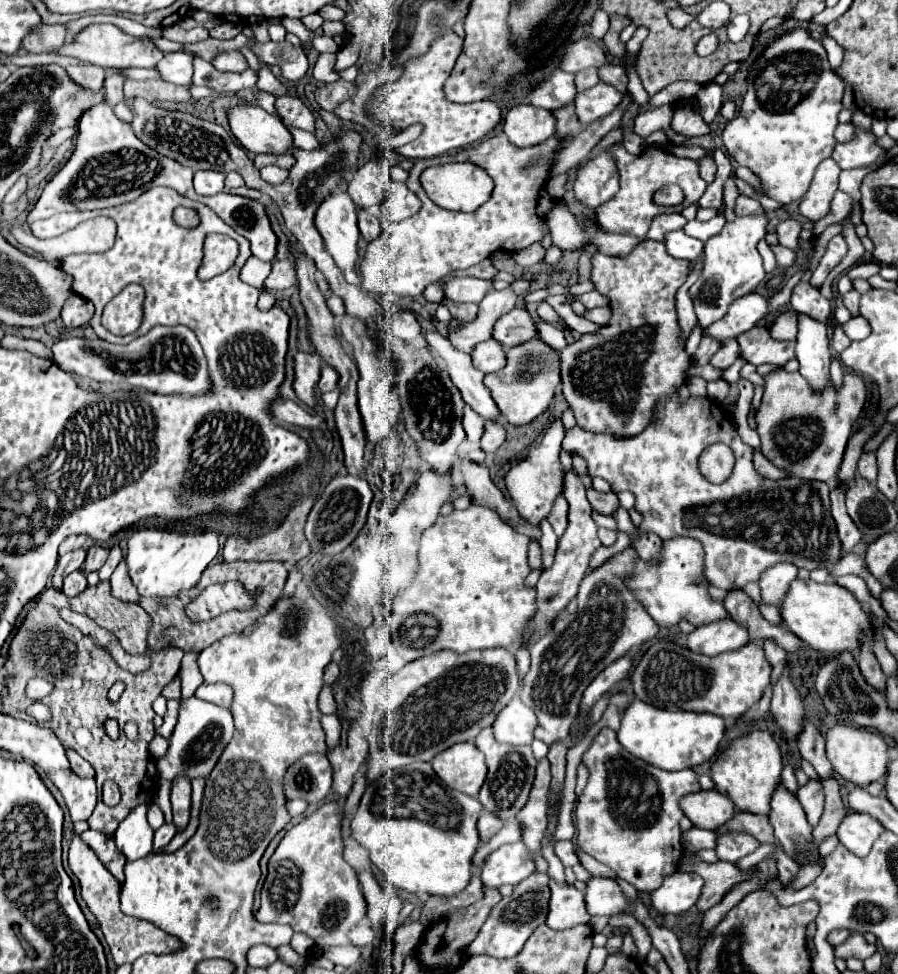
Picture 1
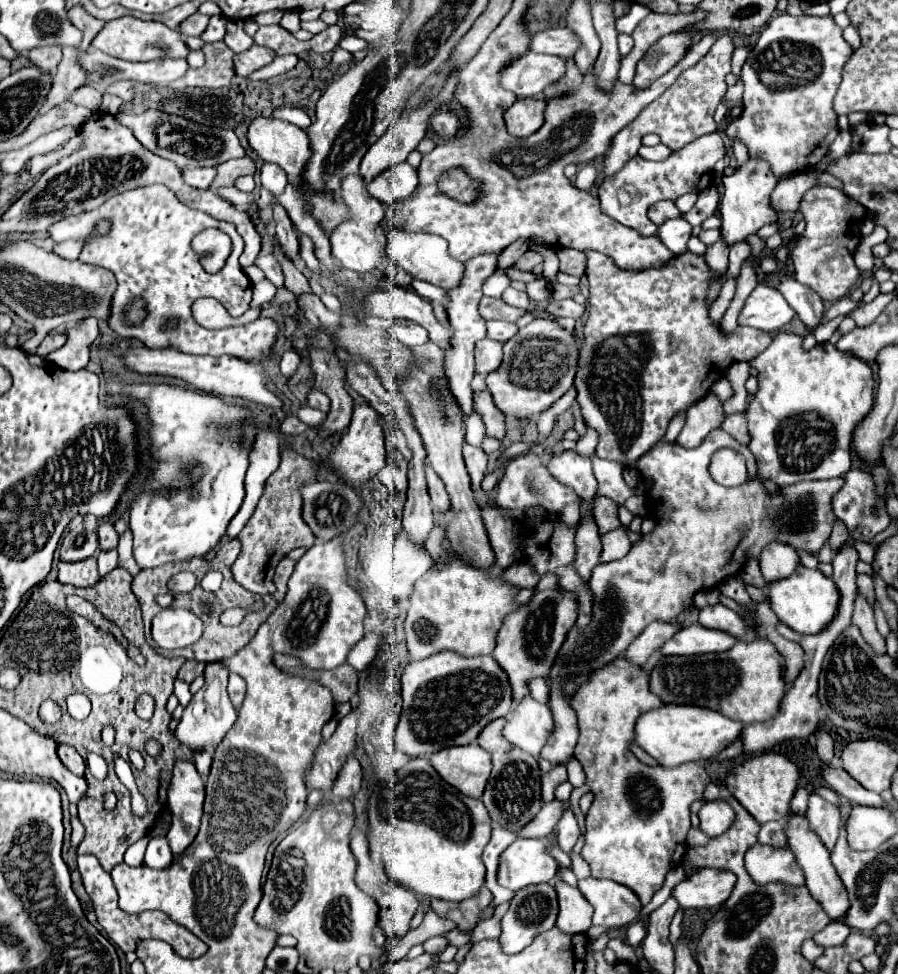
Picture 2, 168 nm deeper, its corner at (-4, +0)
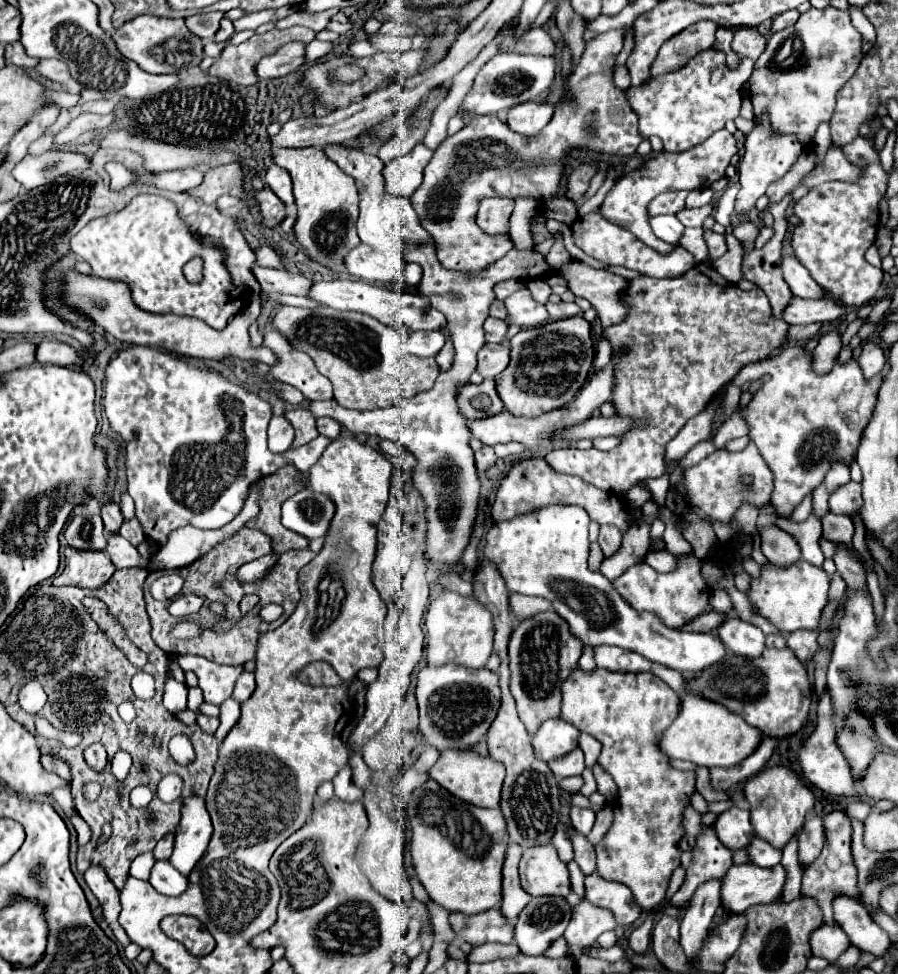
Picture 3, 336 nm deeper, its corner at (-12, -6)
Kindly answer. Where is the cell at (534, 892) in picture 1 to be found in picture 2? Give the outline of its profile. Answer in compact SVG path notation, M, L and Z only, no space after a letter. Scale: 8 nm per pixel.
M535 884L535 886L527 886L521 888L519 892L515 892L507 914L503 916L501 922L501 948L505 954L517 954L523 948L527 948L541 932L549 930L555 926L555 918L557 918L557 894L555 888L551 884Z

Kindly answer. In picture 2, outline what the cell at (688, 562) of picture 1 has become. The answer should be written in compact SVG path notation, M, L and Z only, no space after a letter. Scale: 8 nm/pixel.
M715 604L715 606L701 608L699 610L699 624L705 626L705 628L729 632L735 638L743 638L745 636L743 620L733 610L725 608L723 604Z

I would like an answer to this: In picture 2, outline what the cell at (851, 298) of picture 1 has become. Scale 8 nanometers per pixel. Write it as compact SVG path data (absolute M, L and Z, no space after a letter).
M841 298L841 300L837 300L825 314L823 314L823 322L829 322L833 316L839 316L839 314L849 314L849 312L853 312L857 306L859 306L861 302L855 302L855 300L851 300L851 298Z

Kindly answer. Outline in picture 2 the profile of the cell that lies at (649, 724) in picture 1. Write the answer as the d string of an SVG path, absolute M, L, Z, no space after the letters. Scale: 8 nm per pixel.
M661 706L643 712L635 724L635 742L661 766L673 768L685 762L701 762L717 756L743 730L743 724L725 718L721 712L699 706Z

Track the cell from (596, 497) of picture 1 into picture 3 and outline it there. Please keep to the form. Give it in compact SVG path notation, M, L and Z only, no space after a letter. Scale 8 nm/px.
M601 526L599 546L601 546L605 558L613 556L613 554L621 548L621 538L623 538L623 536L619 534L619 530L615 530L615 526Z

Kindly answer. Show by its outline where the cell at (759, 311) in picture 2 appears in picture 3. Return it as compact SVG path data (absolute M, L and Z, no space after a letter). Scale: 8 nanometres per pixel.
M829 296L815 298L815 300L803 300L793 298L783 314L783 320L787 324L833 324L845 314L845 306L835 302Z

